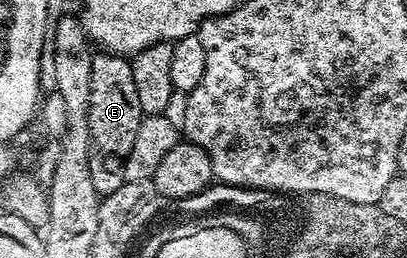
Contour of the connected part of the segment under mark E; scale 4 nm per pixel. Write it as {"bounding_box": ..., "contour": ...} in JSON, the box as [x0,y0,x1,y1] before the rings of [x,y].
{"bounding_box":[89,51,143,195],"contour":[[[108,51],[98,52],[93,58],[91,93],[89,133],[93,136],[95,154],[93,178],[97,180],[98,193],[104,195],[119,191],[119,187],[125,184],[125,163],[131,155],[131,147],[135,147],[143,120],[132,60],[128,56]]]}

